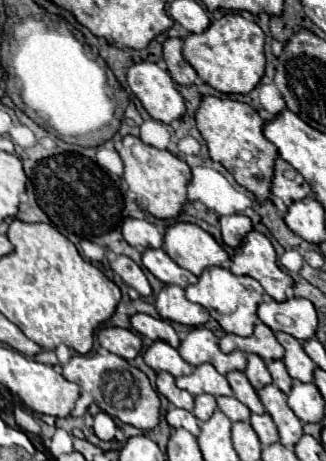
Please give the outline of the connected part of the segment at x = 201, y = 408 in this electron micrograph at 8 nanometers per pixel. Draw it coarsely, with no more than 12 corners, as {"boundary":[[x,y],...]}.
{"boundary":[[212,394],[196,396],[194,416],[208,420],[216,410]]}

